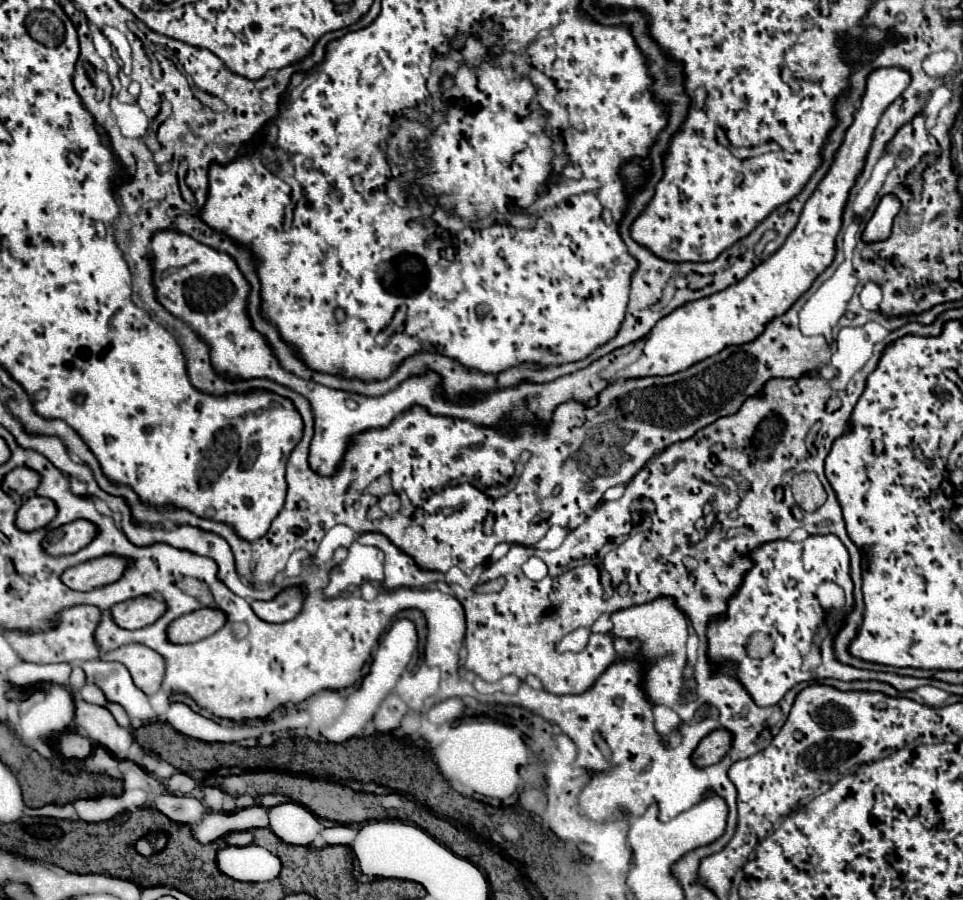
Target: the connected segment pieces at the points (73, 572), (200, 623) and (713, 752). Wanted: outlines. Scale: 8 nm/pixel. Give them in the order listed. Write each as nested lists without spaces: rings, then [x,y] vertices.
[[[99,557],[95,561],[85,561],[81,565],[69,567],[61,575],[61,581],[73,591],[91,591],[99,585],[117,581],[125,567],[127,561],[123,561],[123,557]]]
[[[197,609],[193,613],[177,617],[169,627],[167,627],[167,639],[169,643],[175,645],[185,645],[185,643],[195,643],[211,633],[219,631],[225,625],[223,613],[215,609]]]
[[[717,729],[709,733],[705,739],[701,739],[701,743],[691,755],[691,761],[695,767],[701,767],[701,769],[715,765],[725,757],[729,747],[731,747],[731,733],[727,733],[725,729]]]

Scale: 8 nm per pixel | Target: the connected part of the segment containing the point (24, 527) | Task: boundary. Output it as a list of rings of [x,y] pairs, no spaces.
[[[29,497],[17,511],[17,519],[15,525],[21,531],[35,531],[35,529],[43,529],[45,525],[49,525],[55,517],[57,509],[53,505],[51,499],[47,497]]]

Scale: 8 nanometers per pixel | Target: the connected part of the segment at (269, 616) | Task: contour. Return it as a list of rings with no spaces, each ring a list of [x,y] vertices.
[[[289,587],[271,601],[249,601],[249,605],[261,621],[285,623],[291,621],[303,607],[303,593],[299,587]]]

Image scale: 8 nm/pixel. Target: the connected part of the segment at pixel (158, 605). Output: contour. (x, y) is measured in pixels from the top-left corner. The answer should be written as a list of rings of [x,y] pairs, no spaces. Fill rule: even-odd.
[[[137,597],[111,607],[111,617],[121,629],[141,629],[155,623],[163,615],[163,601],[159,597]]]

